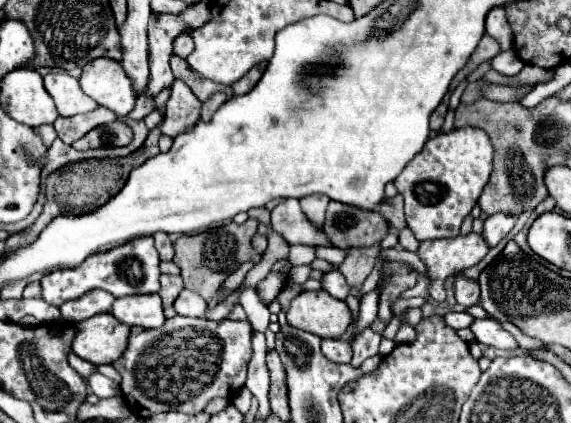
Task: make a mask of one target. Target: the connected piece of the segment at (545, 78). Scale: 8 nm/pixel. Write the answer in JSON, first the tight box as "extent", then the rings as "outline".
{"extent":[484,64,554,86],"outline":[[[525,64],[521,72],[516,76],[505,76],[490,70],[486,72],[484,80],[488,82],[498,82],[498,84],[509,85],[509,86],[520,86],[524,84],[536,85],[539,83],[549,82],[554,76],[554,70],[547,71],[546,69],[534,66],[532,64]]]}

